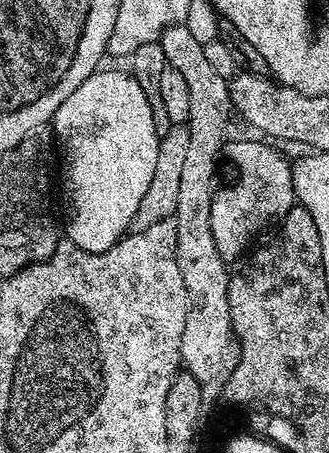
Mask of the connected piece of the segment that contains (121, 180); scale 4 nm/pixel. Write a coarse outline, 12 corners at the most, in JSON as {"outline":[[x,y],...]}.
{"outline":[[98,68],[55,111],[92,253],[130,232],[161,142],[132,72]]}

